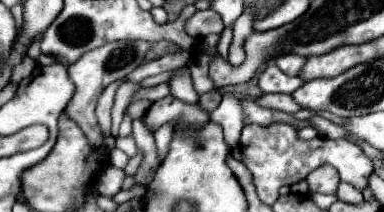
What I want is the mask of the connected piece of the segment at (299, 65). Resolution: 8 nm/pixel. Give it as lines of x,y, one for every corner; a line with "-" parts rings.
285,55
285,57
277,57
275,59
275,63
277,63
277,67
283,71
283,73
287,73
287,75
299,75
299,71
303,69
303,65
305,65
305,57
299,57
299,55

